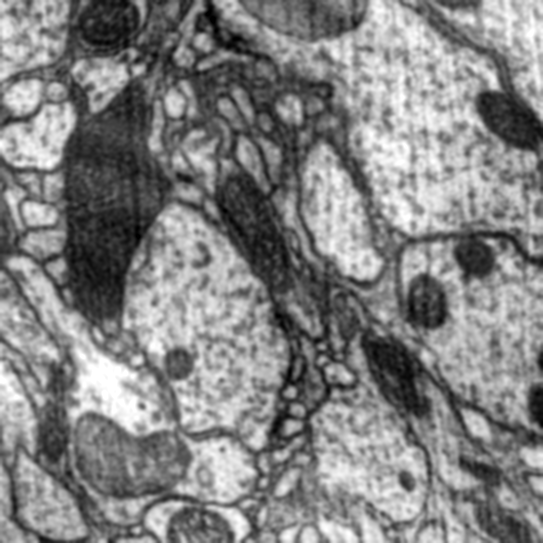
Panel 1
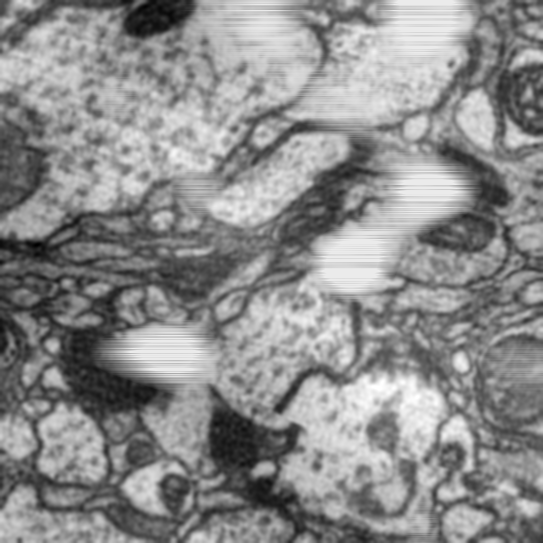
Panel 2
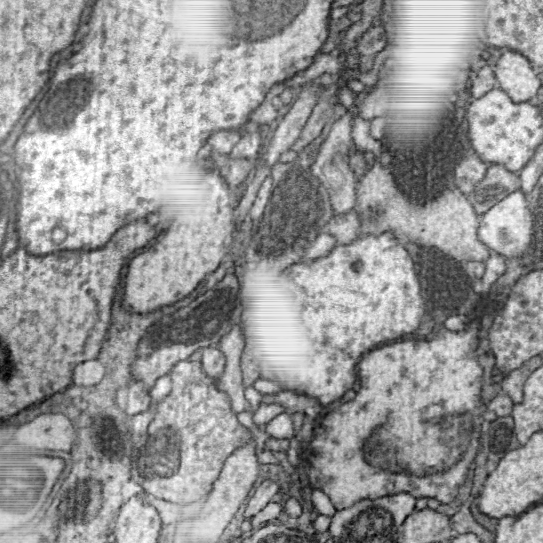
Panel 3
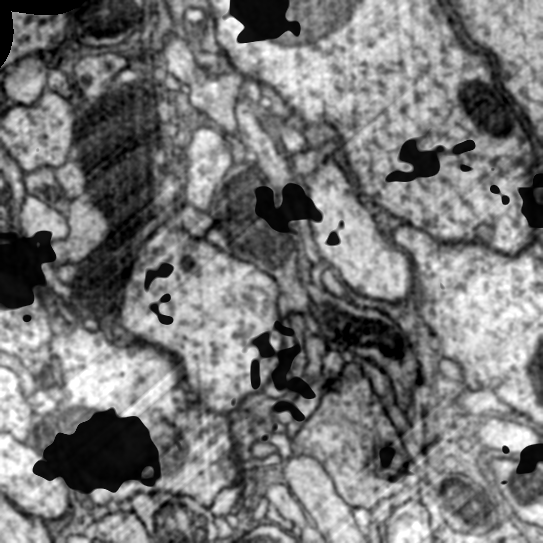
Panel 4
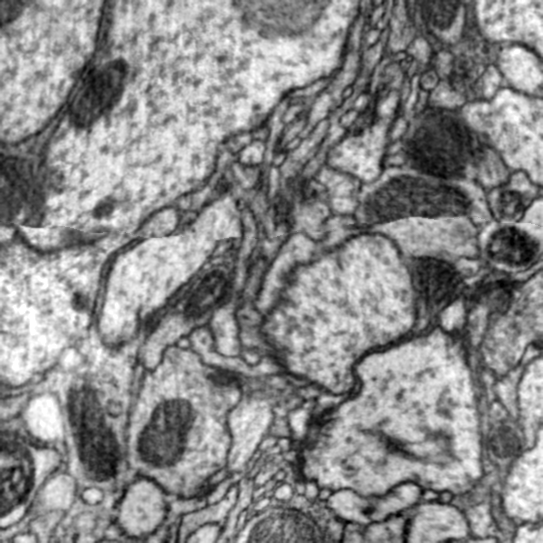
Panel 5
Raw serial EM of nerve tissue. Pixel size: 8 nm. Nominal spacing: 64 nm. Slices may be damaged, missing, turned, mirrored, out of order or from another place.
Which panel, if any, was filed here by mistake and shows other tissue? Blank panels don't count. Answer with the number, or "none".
none

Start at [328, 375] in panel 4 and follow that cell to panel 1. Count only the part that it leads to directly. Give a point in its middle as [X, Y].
[336, 373]

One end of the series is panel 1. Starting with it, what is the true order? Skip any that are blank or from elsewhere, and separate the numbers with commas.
1, 4, 3, 2, 5

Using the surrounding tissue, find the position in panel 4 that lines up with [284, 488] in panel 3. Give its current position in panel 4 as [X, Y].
[258, 488]

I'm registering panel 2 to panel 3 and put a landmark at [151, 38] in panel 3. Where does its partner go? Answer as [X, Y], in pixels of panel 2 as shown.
[79, 72]

